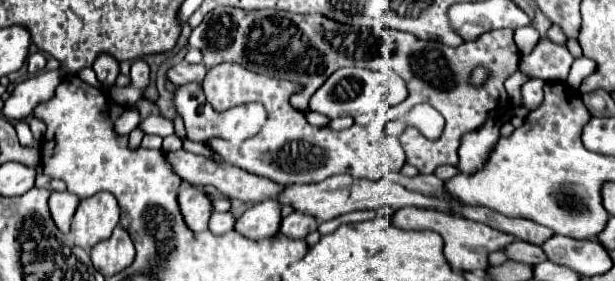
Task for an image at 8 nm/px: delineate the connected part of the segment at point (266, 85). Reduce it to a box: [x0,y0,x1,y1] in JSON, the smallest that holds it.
[202,63,406,184]

